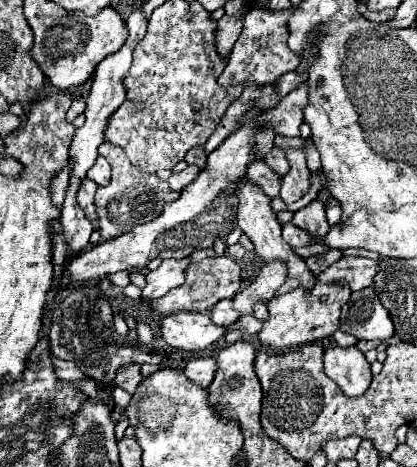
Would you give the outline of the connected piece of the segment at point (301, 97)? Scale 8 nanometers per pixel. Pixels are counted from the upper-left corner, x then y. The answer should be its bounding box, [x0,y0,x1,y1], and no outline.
[264,83,308,137]

